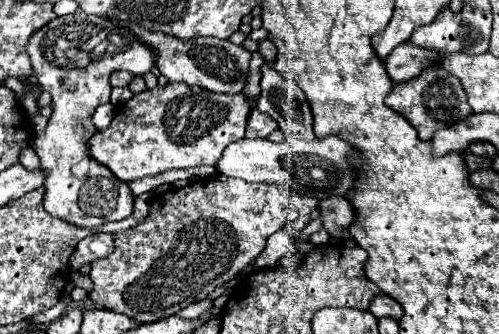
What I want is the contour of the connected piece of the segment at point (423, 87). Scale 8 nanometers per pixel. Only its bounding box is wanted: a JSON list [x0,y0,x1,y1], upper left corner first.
[386,67,470,141]

